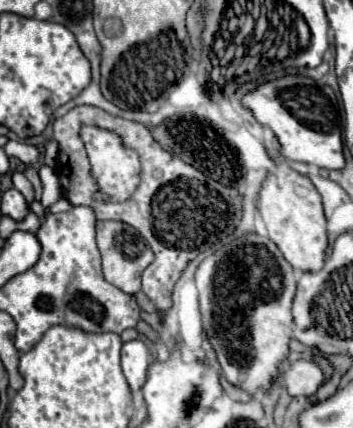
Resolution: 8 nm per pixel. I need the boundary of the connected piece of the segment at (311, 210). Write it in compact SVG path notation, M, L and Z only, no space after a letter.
M277 163L269 171L267 181L263 183L259 195L259 213L269 231L269 239L279 247L279 251L291 263L293 269L301 269L303 273L315 273L317 269L321 269L329 245L325 213L321 205L321 195L305 175Z

